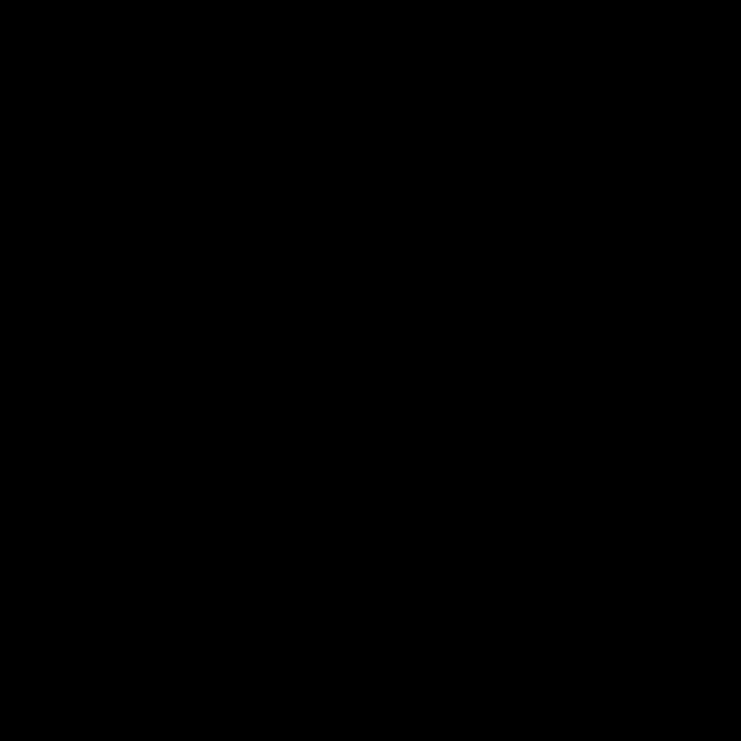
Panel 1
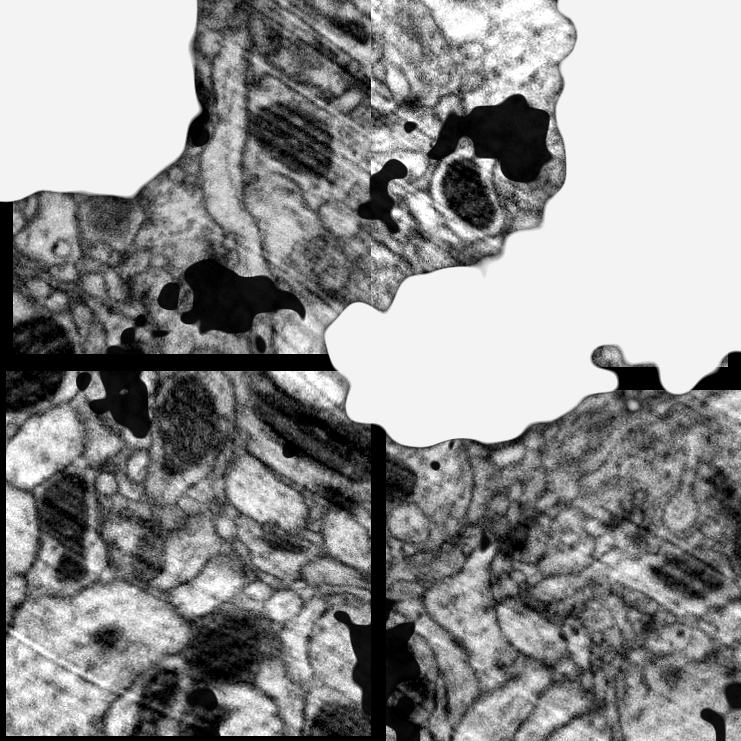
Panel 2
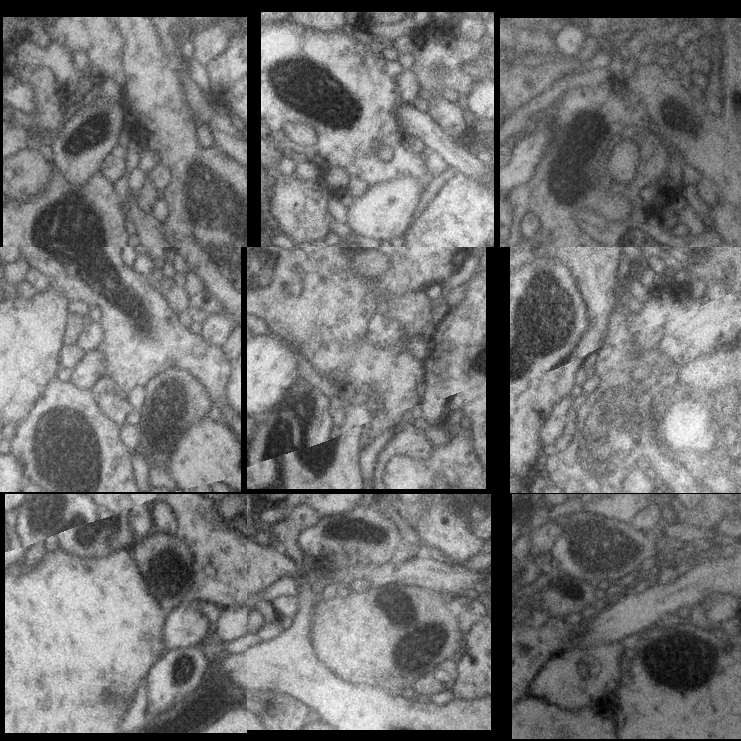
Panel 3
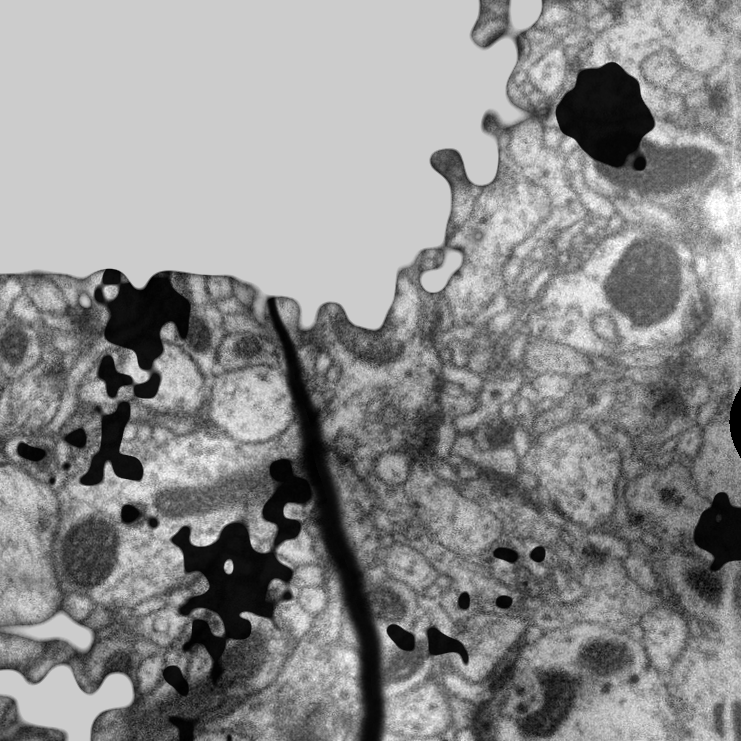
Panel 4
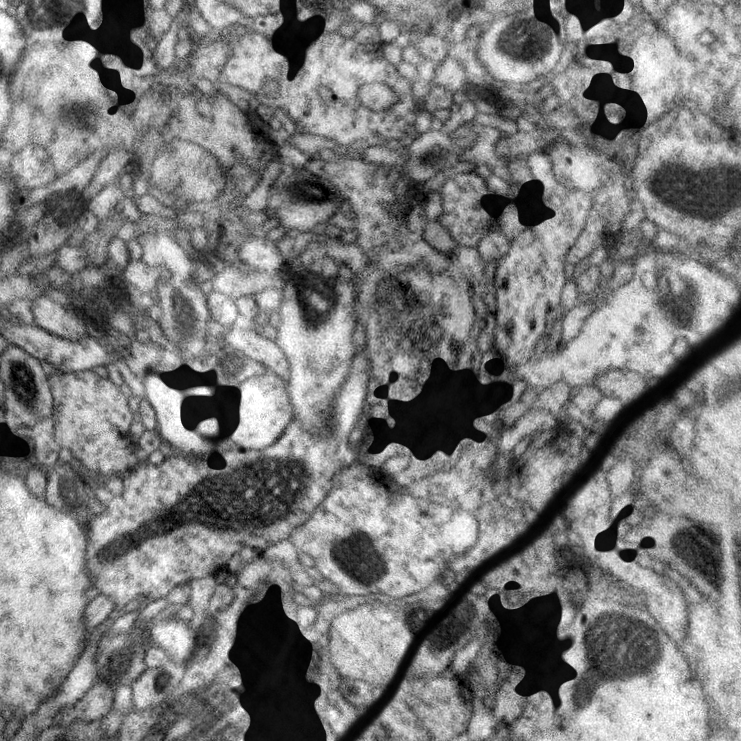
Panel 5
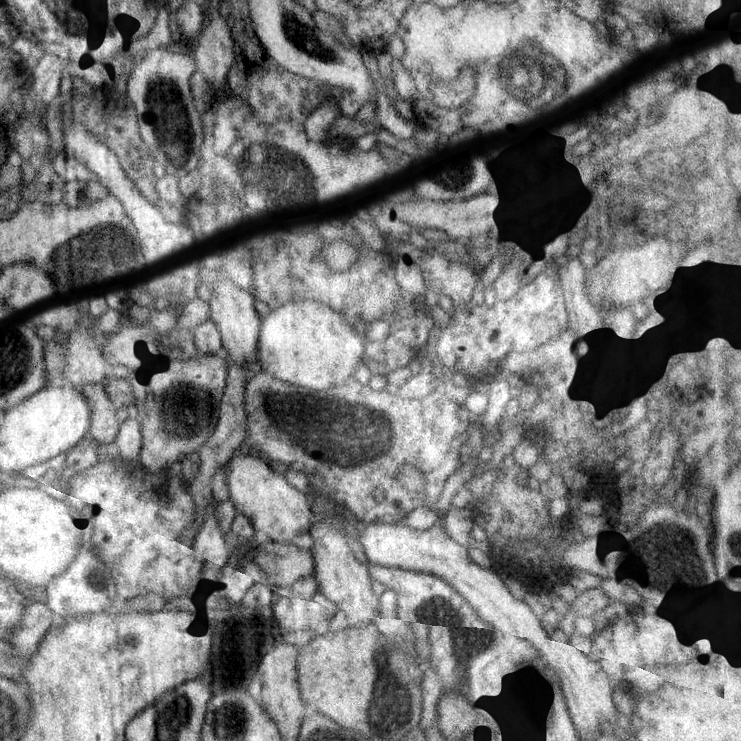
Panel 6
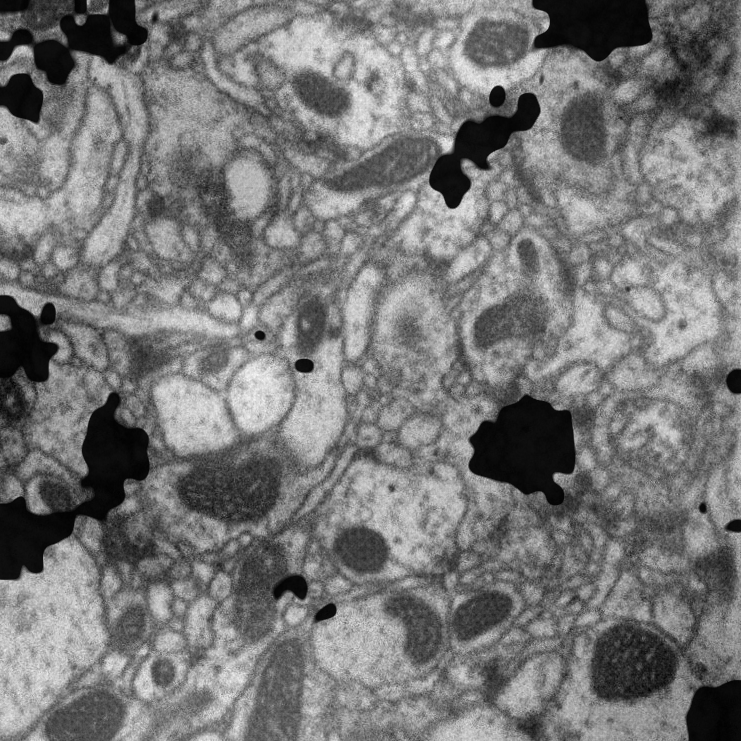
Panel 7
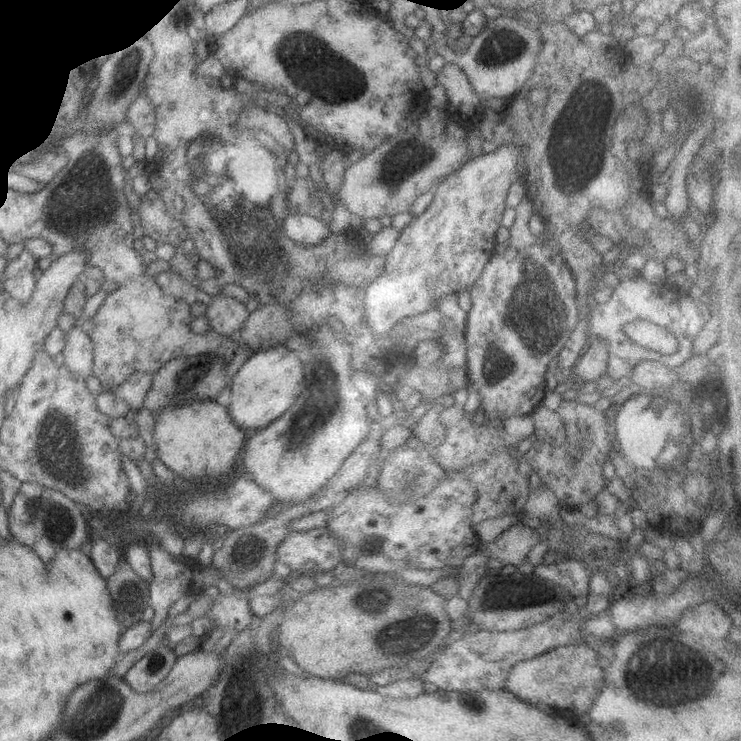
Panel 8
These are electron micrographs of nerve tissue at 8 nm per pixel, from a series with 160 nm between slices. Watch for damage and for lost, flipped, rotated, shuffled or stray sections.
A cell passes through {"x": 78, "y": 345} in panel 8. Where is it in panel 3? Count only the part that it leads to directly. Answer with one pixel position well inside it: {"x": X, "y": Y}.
{"x": 85, "y": 375}

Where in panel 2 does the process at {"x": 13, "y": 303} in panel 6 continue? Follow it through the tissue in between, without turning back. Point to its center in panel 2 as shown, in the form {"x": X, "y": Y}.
{"x": 51, "y": 238}

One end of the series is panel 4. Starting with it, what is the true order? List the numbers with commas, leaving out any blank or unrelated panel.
4, 5, 7, 8, 3, 2, 6

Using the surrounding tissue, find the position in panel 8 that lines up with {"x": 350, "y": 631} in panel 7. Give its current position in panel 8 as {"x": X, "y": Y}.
{"x": 329, "y": 613}

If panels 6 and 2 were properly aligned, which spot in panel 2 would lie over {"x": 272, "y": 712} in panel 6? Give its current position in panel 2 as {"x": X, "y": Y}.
{"x": 281, "y": 688}

